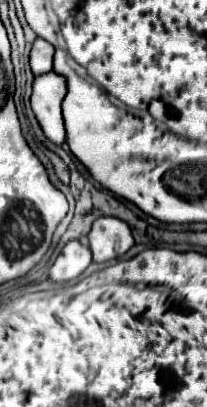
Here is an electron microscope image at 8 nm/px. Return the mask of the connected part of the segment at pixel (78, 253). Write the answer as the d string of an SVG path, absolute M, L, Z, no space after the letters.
M69 240L57 260L53 262L49 276L55 282L69 282L85 272L85 268L91 264L91 250L83 246L79 240Z

